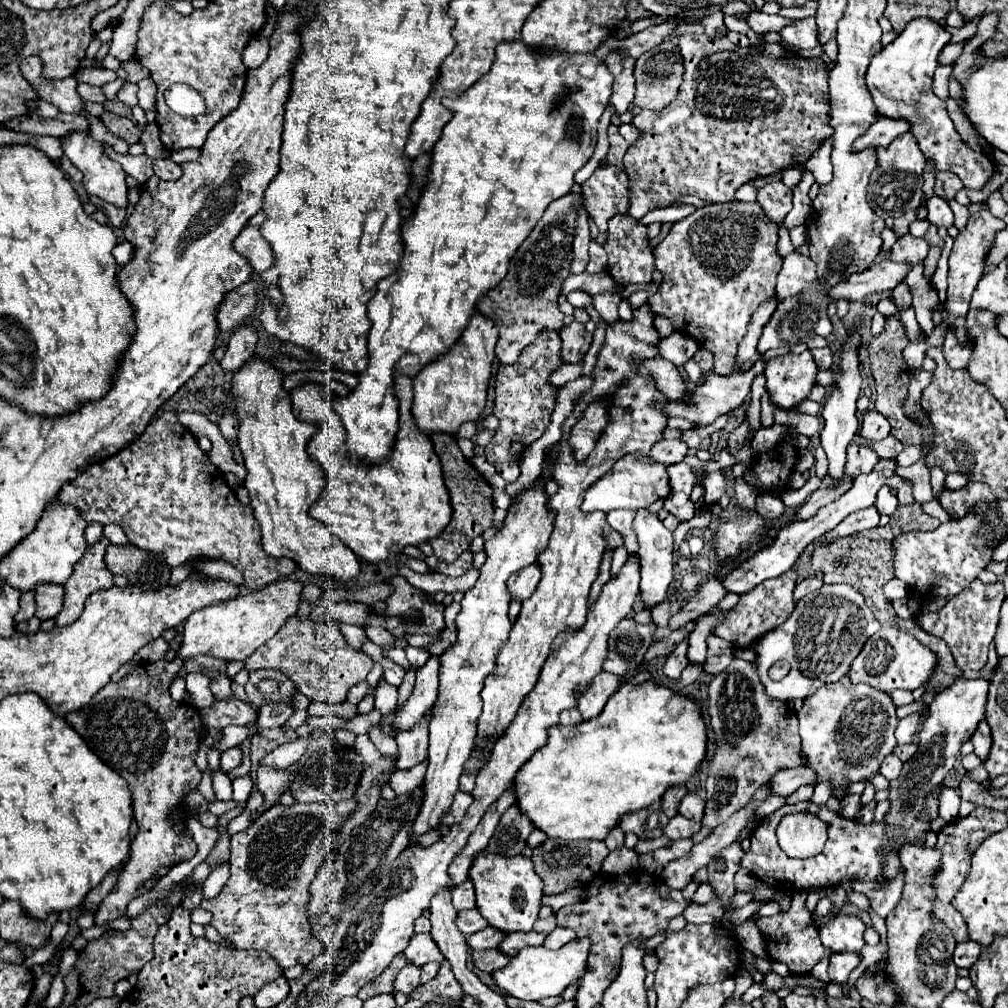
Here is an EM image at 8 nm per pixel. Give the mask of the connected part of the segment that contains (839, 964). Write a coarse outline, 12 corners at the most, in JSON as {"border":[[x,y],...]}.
{"border":[[832,953],[828,973],[846,983],[860,965],[860,953]]}

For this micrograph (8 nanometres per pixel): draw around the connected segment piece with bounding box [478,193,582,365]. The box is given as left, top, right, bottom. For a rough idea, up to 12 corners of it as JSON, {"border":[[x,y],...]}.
{"border":[[546,207],[508,275],[478,303],[516,363],[540,331],[562,329],[558,295],[574,257],[576,207]]}

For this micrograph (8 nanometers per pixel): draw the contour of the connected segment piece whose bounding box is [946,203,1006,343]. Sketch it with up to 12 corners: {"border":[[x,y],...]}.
{"border":[[988,205],[954,239],[948,329],[964,343],[964,315],[986,253],[1006,223]]}

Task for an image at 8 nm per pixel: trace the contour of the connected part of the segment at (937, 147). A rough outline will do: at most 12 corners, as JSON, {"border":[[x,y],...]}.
{"border":[[910,21],[866,71],[878,115],[904,119],[936,171],[982,189],[986,153],[930,89],[950,33]]}

